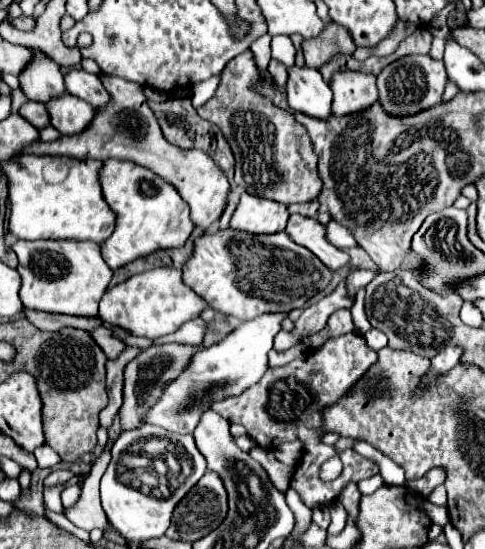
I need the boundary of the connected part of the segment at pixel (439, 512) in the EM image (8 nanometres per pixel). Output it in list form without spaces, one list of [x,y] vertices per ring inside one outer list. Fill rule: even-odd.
[[[423,501],[423,513],[427,513],[427,517],[437,525],[447,525],[449,523],[447,507],[439,507],[439,505],[433,505],[431,501]]]

